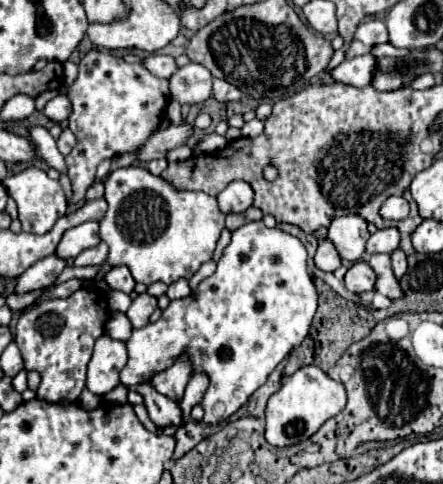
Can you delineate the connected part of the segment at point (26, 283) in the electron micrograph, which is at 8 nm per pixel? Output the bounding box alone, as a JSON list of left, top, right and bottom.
[16,254,66,292]

